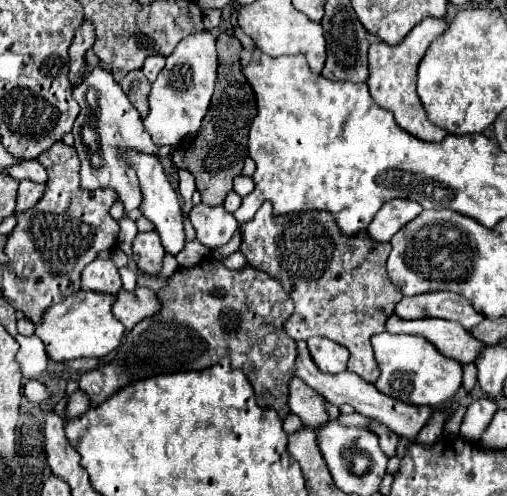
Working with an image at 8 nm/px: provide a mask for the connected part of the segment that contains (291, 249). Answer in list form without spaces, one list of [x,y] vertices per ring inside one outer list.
[[[263,204],[249,224],[239,226],[243,234],[241,252],[253,268],[267,272],[279,280],[291,296],[295,312],[285,324],[285,332],[293,340],[323,336],[337,340],[351,354],[347,370],[375,384],[379,368],[371,350],[371,336],[385,330],[393,304],[401,300],[401,292],[385,280],[385,260],[391,252],[389,242],[373,240],[369,234],[349,240],[337,232],[329,212],[299,212],[297,216],[273,216],[269,204]]]

